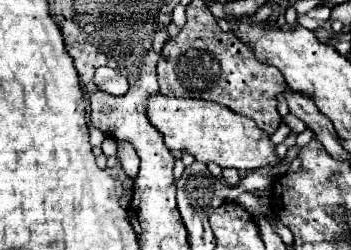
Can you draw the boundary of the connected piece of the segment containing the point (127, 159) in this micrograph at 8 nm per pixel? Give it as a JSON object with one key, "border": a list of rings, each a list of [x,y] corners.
{"border":[[[117,142],[117,158],[119,158],[121,168],[127,174],[127,178],[133,180],[139,172],[139,156],[135,154],[135,148],[127,142]]]}

